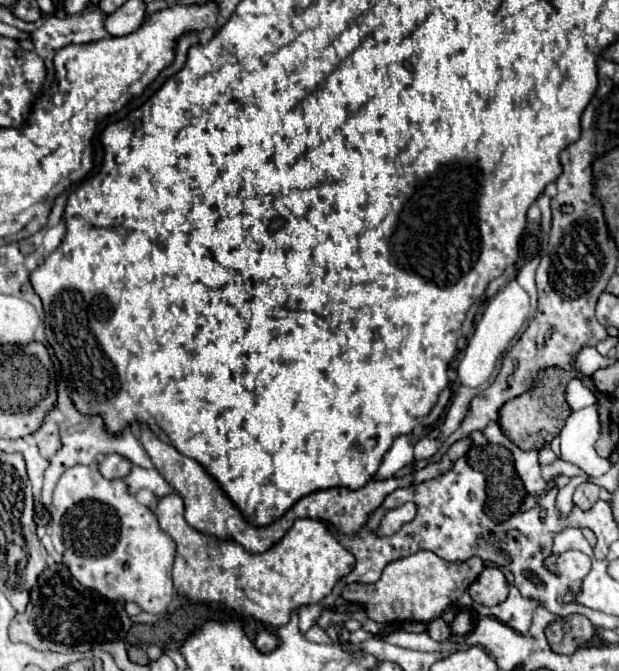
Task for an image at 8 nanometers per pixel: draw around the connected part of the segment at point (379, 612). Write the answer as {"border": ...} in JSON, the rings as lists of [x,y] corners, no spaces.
{"border":[[[417,552],[385,566],[383,576],[375,584],[347,584],[341,596],[349,602],[359,602],[367,616],[375,622],[429,622],[439,618],[453,602],[457,590],[467,590],[483,570],[481,558],[465,562],[445,562],[433,552]]]}

